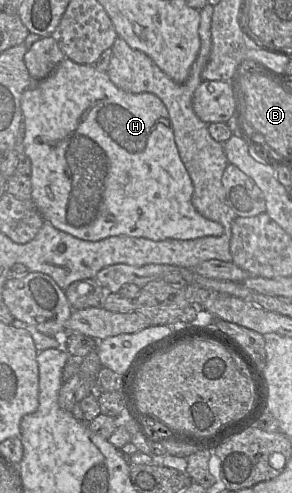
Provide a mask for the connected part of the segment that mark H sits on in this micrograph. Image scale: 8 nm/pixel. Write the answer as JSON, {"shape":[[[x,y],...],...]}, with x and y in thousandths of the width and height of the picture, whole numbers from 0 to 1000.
{"shape":[[[236,118],[212,122],[154,160],[92,181],[75,199],[79,308],[106,325],[106,406],[147,438],[192,465],[267,485],[339,489],[380,479],[432,477],[524,489],[568,485],[647,487],[702,479],[760,477],[764,458],[695,440],[658,414],[661,371],[637,345],[596,280],[579,229],[555,203],[524,189],[438,189],[404,178],[363,146],[336,144],[322,132],[271,130]]]}

